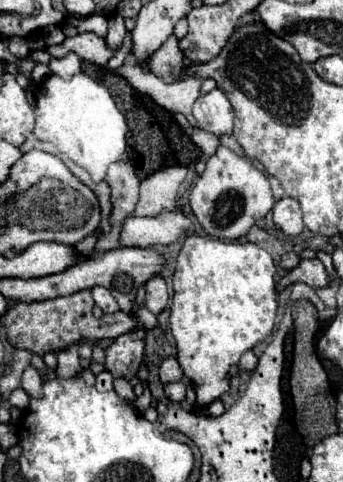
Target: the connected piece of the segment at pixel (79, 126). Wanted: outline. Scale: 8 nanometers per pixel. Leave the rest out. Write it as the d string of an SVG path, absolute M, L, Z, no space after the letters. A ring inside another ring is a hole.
M84 72L76 74L72 80L62 80L52 74L36 88L36 104L36 138L52 142L72 162L86 168L94 182L102 182L108 166L126 152L128 132L126 120L116 108L108 88Z

